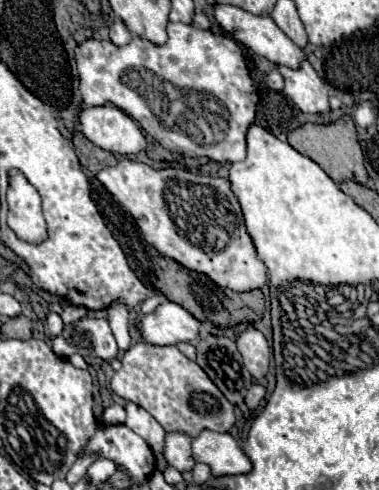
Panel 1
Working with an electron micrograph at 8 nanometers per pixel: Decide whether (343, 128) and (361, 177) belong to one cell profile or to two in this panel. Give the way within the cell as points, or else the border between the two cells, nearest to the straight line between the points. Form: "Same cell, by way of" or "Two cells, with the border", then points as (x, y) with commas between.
Same cell, by way of (356, 153)

